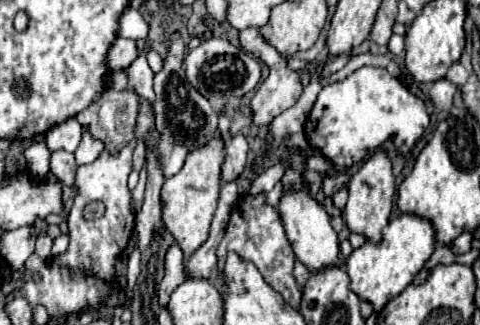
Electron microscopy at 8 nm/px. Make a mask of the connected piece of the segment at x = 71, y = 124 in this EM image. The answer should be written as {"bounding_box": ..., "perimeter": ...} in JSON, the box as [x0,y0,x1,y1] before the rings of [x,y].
{"bounding_box":[45,119,83,151],"perimeter":[[[67,119],[49,131],[45,135],[45,141],[51,151],[57,151],[57,149],[75,151],[81,137],[83,137],[83,127],[75,119]]]}

